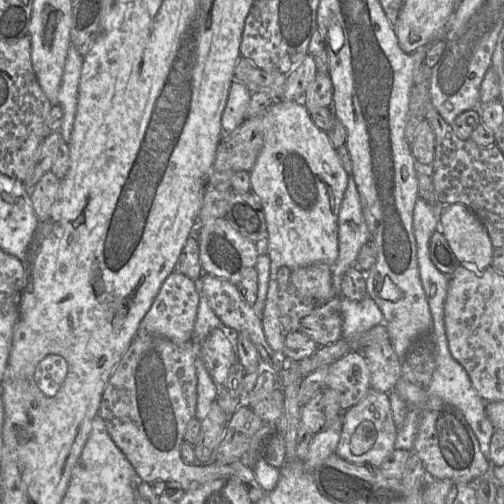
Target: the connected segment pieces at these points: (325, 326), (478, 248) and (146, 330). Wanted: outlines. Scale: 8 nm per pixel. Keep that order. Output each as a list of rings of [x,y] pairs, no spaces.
[[[335,295],[317,307],[300,322],[300,332],[313,339],[319,346],[332,344],[341,339],[343,315],[341,295]]]
[[[464,204],[442,206],[438,231],[445,236],[460,263],[467,262],[475,271],[491,267],[494,246],[487,229]]]
[[[173,271],[162,283],[150,309],[139,324],[137,335],[165,337],[176,344],[190,342],[199,305],[196,282]]]

